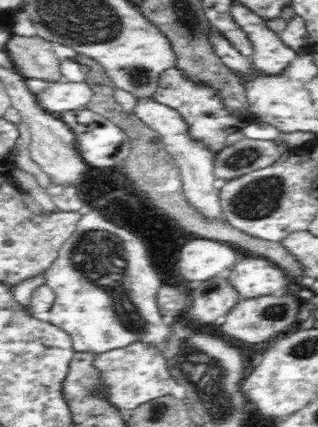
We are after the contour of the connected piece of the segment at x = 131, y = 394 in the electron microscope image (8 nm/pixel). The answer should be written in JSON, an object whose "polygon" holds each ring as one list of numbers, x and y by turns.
{"polygon":[[137,342,131,347,95,355,92,367,98,381,97,394,101,396,100,400,119,411,135,409,153,399,170,395,177,385,169,372,164,353,146,343]]}

